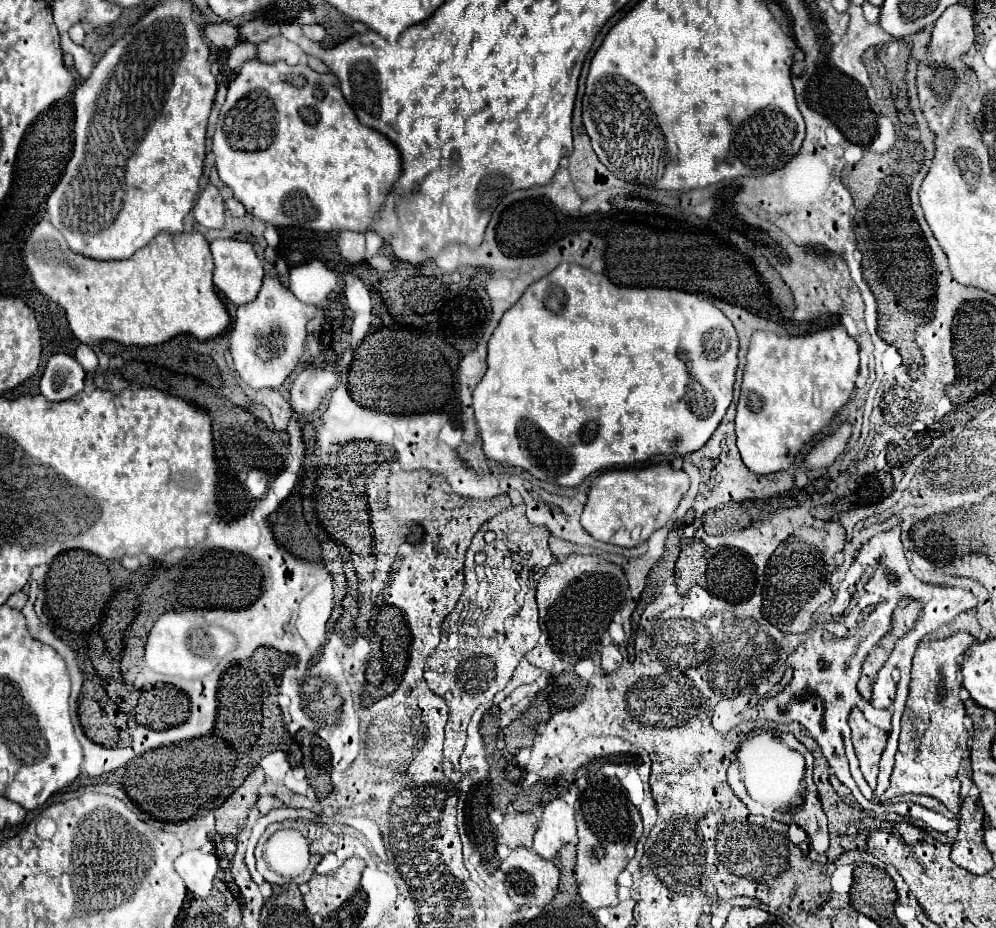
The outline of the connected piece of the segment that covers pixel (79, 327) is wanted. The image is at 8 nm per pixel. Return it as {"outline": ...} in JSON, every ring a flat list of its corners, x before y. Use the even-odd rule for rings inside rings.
{"outline":[[41,220,23,248,25,264,31,272,35,286,47,294,53,302,65,308,69,328,83,342,93,346,93,342,103,338,101,330,119,330,123,322,127,322,129,330,129,346,157,346,169,342,179,334,191,334,197,340,211,340,219,336,229,326,229,314,225,310,223,300,215,292,213,284,213,256,209,250,209,242,197,230,191,232,159,232,153,242,135,252,127,260,93,260,85,258,69,248,61,232,47,220]]}

